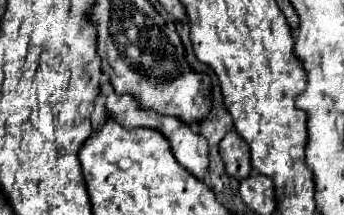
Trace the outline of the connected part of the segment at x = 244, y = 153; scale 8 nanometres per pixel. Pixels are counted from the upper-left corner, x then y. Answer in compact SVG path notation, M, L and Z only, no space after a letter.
M231 129L231 133L223 137L223 143L219 143L219 155L225 163L225 171L235 179L243 179L251 173L249 145L239 137L237 131Z

